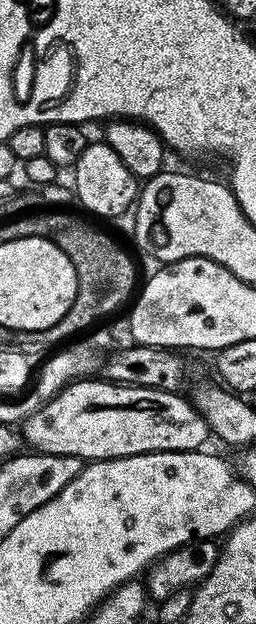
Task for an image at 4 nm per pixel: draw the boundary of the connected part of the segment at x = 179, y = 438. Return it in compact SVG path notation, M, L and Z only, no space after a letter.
M77 378L69 382L50 402L22 422L20 433L25 445L41 455L73 456L81 462L113 460L151 452L194 452L203 449L207 445L204 443L210 440L206 418L202 418L191 399L181 393L114 384L103 378Z

